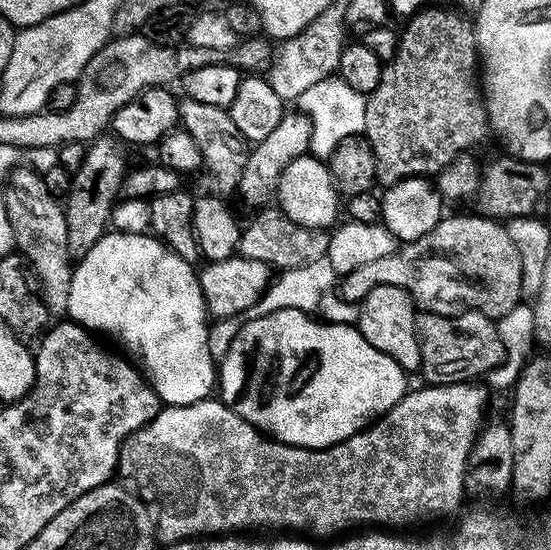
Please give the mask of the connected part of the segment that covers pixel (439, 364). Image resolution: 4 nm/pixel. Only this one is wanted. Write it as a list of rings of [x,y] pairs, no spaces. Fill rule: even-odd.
[[[477,310],[466,311],[465,314],[442,316],[441,314],[421,313],[416,319],[416,333],[420,336],[420,361],[419,373],[424,374],[423,381],[433,386],[449,386],[455,382],[472,382],[479,376],[486,376],[504,358],[504,342],[500,339],[499,325]]]

